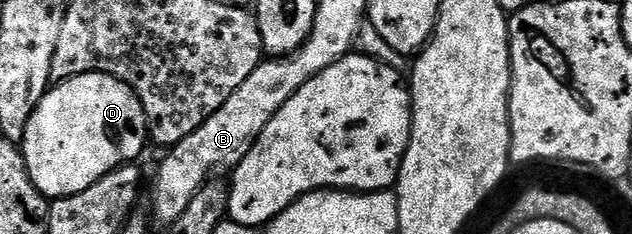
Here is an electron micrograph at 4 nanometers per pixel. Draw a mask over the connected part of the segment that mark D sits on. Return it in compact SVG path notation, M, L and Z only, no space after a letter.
M78 73L68 81L53 84L40 100L24 132L22 152L30 179L38 191L49 199L55 199L86 191L86 187L102 179L111 169L135 162L136 156L144 149L144 141L148 140L148 120L138 95L131 87L109 73Z

